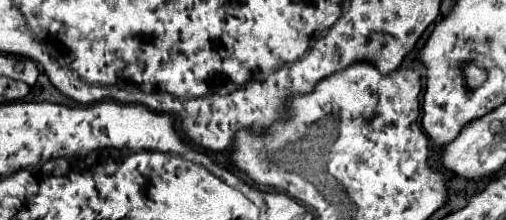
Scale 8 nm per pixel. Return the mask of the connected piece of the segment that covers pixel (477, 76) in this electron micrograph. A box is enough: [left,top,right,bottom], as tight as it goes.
[465,64,487,88]

